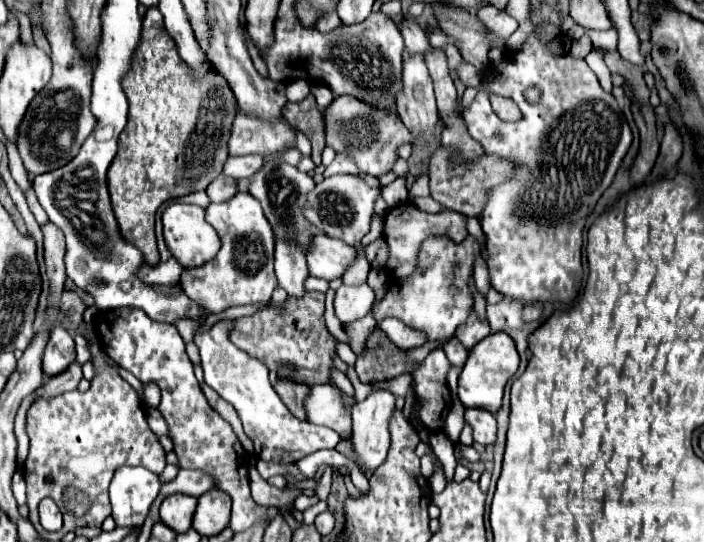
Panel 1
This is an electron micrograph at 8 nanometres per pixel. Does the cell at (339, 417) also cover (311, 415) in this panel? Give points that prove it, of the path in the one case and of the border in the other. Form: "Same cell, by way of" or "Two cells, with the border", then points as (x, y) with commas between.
Same cell, by way of (325, 412)

